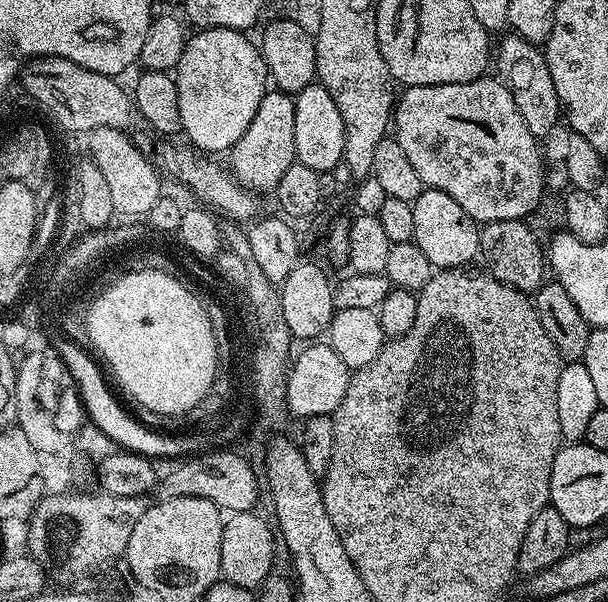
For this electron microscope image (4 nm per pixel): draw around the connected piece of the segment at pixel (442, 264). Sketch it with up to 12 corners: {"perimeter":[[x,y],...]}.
{"perimeter":[[438,188],[412,205],[412,243],[434,269],[465,268],[479,225]]}

